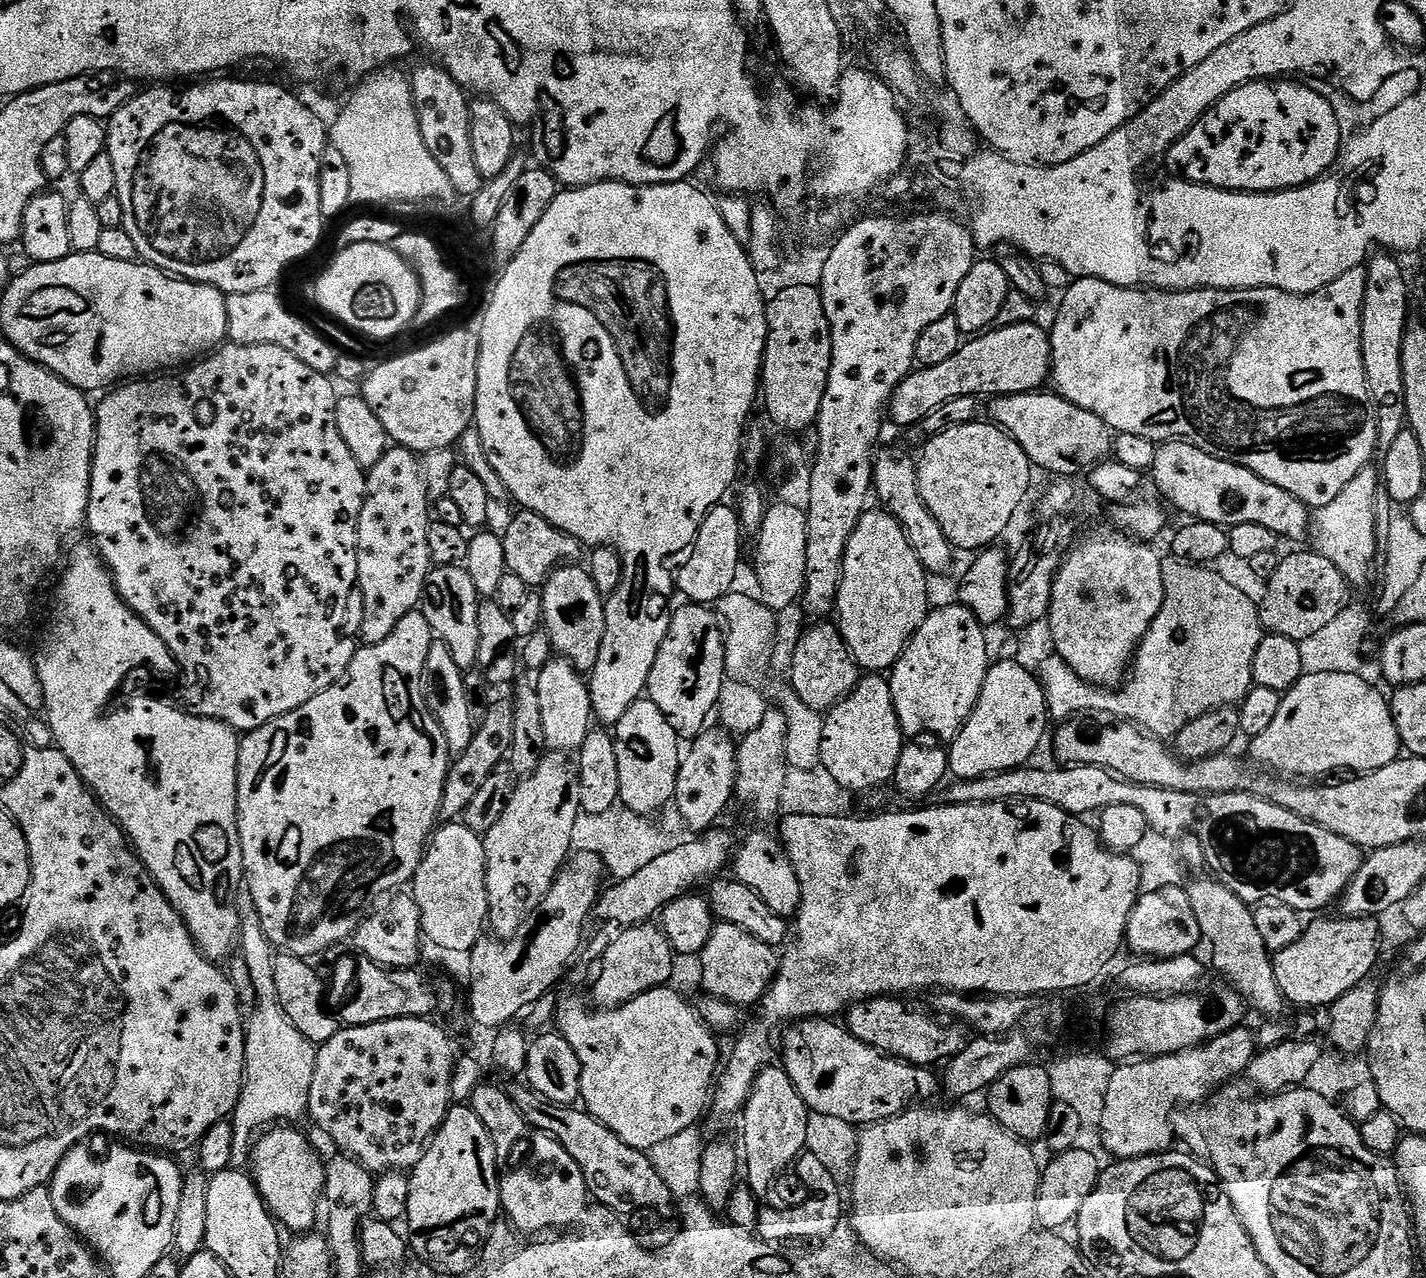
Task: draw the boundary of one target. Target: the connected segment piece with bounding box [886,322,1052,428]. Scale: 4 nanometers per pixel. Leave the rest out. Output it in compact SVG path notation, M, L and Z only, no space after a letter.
M1036 322L1016 324L1005 328L993 327L983 334L977 335L969 342L961 343L951 358L946 362L938 362L938 366L926 368L917 367L909 372L903 380L886 409L887 415L900 428L908 428L911 424L923 425L930 414L938 410L938 406L946 406L946 402L954 402L954 398L974 396L977 398L995 398L997 396L1017 396L1023 392L1034 392L1043 389L1049 383L1052 371L1052 342L1047 331L1039 328Z

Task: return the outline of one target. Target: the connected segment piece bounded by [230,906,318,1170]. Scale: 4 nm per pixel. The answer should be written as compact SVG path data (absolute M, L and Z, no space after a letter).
M251 906L243 909L240 918L238 954L246 962L250 978L254 978L256 995L254 1018L246 1021L244 1034L244 1085L236 1111L230 1117L234 1130L232 1167L244 1170L249 1167L253 1145L261 1130L281 1122L296 1122L292 1120L308 1112L318 1048L309 1042L302 1030L298 1030L298 1026L294 1026L294 1022L290 1022L290 1018L286 1018L286 1010L282 1010L278 1002L278 986L274 986L277 953L262 930L262 918L258 918Z

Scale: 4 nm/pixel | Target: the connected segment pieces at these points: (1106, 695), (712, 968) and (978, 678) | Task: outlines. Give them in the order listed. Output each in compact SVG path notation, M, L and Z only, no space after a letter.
M1175 558L1161 559L1160 565L1164 579L1162 610L1154 618L1144 641L1137 648L1130 675L1119 690L1087 684L1055 654L1041 665L1038 672L1045 685L1048 715L1053 721L1071 721L1079 712L1105 712L1108 716L1116 716L1112 718L1117 721L1143 728L1150 736L1175 738L1187 724L1194 722L1194 718L1202 718L1202 714L1212 712L1215 708L1239 705L1244 695L1252 689L1254 654L1266 635L1260 624L1257 601L1252 601L1238 585L1231 584L1226 577L1212 572L1216 570L1211 567L1183 564Z
M723 922L713 927L706 946L700 951L698 963L703 991L737 1006L759 1005L772 987L776 971L780 969L777 949L766 946L766 942L758 942L754 934L746 934L746 930Z
M959 602L948 604L945 608L933 607L929 611L928 617L912 635L912 640L898 658L898 662L890 669L892 701L898 714L900 731L905 737L937 736L944 740L940 742L950 742L960 733L978 702L978 694L982 694L982 682L990 667L988 636L984 632L987 632L985 625Z

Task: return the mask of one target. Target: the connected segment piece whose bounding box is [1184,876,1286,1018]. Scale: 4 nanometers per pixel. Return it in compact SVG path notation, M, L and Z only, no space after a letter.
M1205 877L1186 888L1184 896L1194 910L1203 939L1210 946L1215 968L1229 979L1227 981L1251 1007L1266 1015L1264 1017L1281 1017L1278 1015L1286 1009L1286 1001L1274 975L1269 950L1254 920L1253 909L1213 877Z

